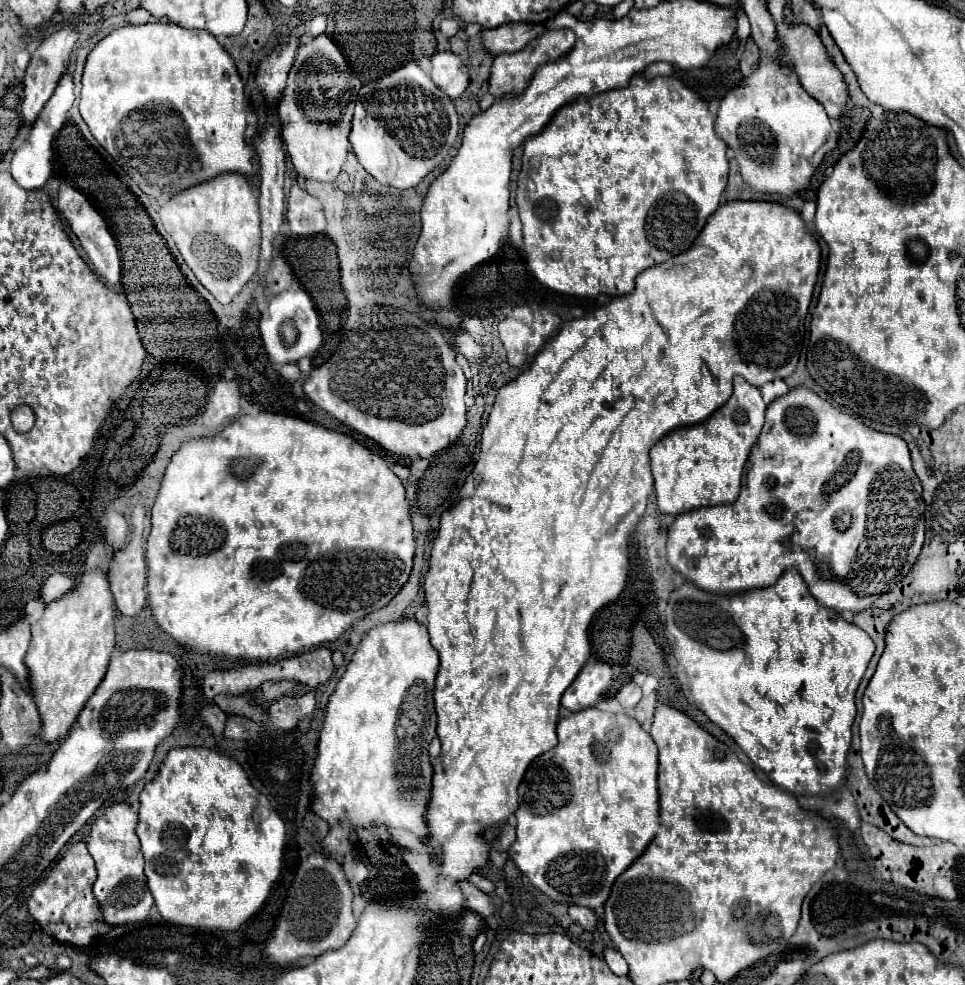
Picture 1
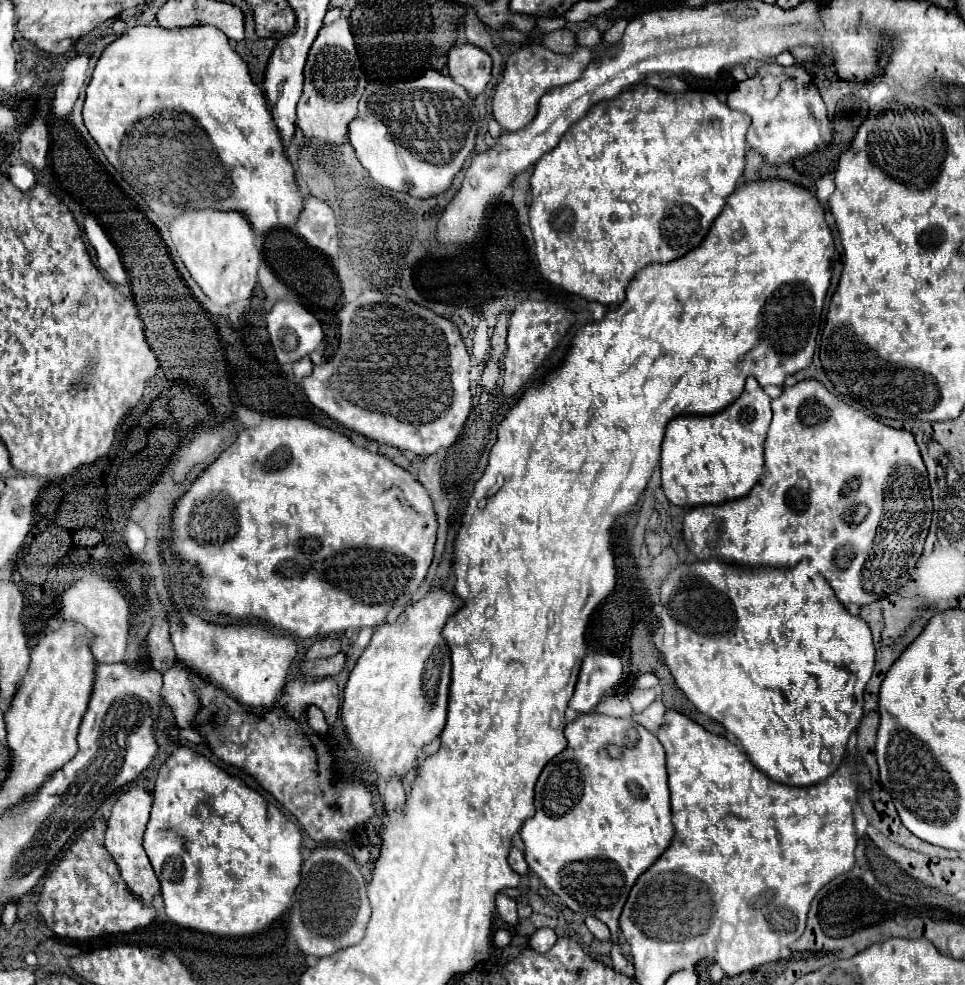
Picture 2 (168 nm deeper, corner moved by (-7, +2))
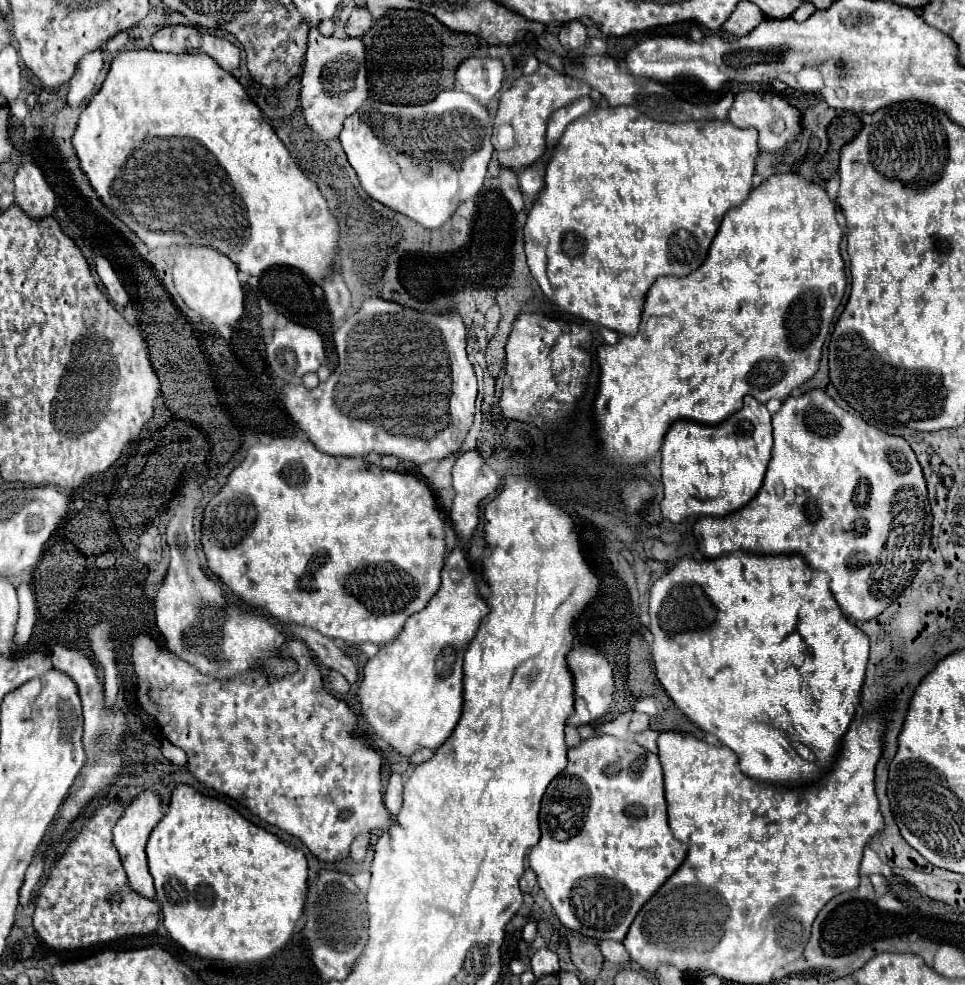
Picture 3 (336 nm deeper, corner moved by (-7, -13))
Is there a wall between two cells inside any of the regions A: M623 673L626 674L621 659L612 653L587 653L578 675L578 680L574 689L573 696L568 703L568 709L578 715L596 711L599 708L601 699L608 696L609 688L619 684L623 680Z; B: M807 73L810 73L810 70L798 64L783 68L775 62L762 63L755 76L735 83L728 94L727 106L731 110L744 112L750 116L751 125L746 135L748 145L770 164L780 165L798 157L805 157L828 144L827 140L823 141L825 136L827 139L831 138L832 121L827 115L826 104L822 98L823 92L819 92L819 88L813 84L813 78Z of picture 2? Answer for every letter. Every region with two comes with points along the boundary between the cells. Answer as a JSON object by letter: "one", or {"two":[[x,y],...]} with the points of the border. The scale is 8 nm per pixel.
{"A":"one","B":"one"}

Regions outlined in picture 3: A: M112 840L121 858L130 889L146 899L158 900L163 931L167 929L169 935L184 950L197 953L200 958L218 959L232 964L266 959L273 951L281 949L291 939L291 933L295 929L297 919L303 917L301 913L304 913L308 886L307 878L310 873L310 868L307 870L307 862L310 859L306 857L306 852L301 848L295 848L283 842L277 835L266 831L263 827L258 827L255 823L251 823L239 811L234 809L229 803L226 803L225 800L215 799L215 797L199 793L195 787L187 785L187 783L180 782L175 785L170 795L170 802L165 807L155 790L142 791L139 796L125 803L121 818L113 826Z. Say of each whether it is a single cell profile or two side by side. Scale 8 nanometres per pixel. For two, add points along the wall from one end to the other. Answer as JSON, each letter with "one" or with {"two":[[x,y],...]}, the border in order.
{"A":{"two":[[165,807],[162,816],[150,831],[145,843],[147,867],[153,879],[156,899]]}}

